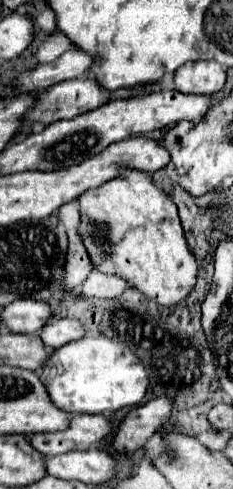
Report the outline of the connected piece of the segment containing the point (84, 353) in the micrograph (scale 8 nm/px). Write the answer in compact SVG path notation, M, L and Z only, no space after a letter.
M82 337L52 353L40 373L52 401L72 415L114 413L122 407L138 405L150 385L150 377L140 359L118 341L108 337Z

